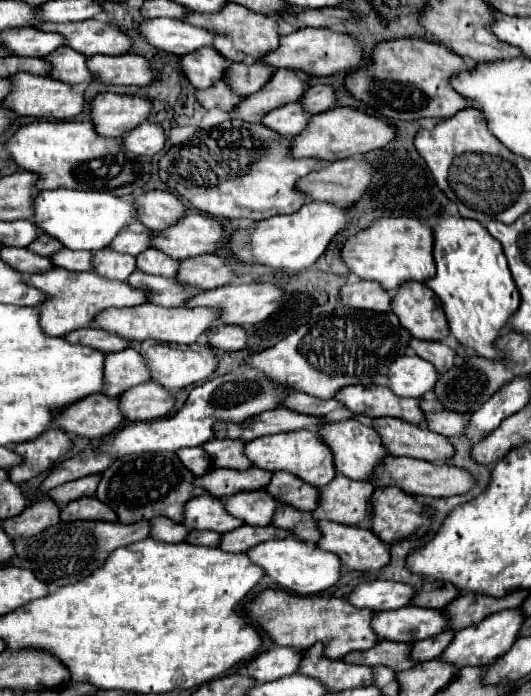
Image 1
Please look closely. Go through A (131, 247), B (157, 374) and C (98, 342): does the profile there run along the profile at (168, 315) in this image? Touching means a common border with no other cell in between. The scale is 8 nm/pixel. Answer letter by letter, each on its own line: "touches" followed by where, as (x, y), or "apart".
A: apart
B: touches (168, 342)
C: touches (113, 334)

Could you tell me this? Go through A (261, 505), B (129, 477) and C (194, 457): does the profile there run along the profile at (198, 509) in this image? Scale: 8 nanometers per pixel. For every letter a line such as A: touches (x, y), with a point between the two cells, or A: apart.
A: touches (230, 513)
B: touches (183, 508)
C: apart

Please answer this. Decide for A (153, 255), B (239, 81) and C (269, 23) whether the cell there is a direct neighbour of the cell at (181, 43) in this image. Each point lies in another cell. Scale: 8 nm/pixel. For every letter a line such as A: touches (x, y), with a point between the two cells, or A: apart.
A: apart
B: apart
C: touches (202, 28)

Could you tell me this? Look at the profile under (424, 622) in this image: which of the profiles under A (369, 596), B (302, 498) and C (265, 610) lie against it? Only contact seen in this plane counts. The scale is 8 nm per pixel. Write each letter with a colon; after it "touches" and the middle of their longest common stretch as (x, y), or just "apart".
A: touches (392, 609)
B: apart
C: touches (372, 628)

